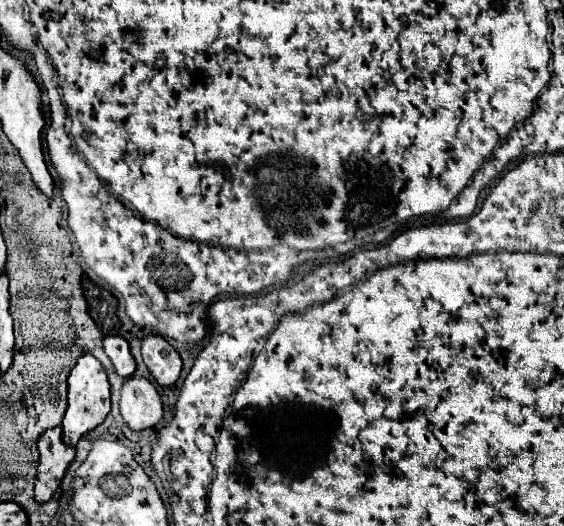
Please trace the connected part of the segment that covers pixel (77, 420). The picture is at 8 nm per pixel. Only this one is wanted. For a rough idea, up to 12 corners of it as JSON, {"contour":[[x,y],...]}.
{"contour":[[83,355],[71,369],[63,441],[75,447],[111,411],[103,367]]}

